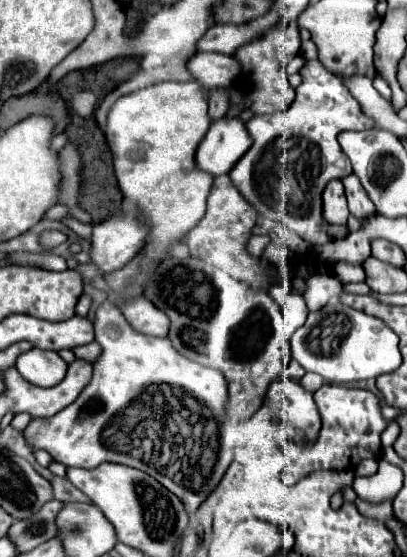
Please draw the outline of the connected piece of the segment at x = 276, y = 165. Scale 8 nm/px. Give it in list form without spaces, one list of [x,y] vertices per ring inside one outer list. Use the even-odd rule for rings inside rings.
[[[306,61],[300,69],[302,83],[296,87],[296,99],[284,113],[256,115],[246,123],[246,129],[252,137],[252,147],[238,159],[238,163],[228,173],[238,191],[254,205],[254,209],[270,219],[280,221],[288,231],[298,233],[310,245],[324,245],[330,239],[322,233],[322,191],[330,179],[342,179],[352,173],[348,157],[340,151],[336,135],[340,131],[364,131],[374,129],[372,119],[360,111],[358,101],[354,101],[350,89],[328,73],[320,61]]]

